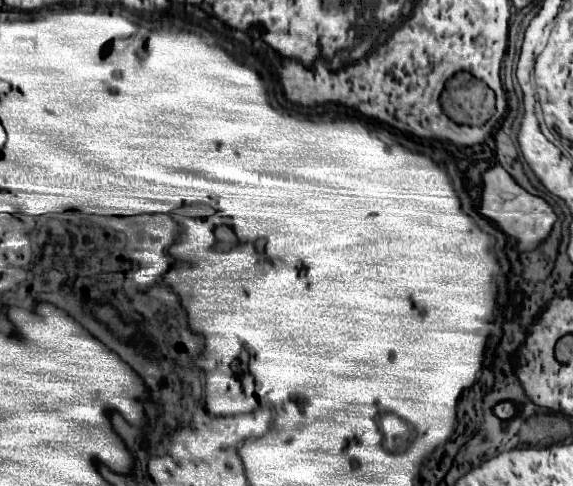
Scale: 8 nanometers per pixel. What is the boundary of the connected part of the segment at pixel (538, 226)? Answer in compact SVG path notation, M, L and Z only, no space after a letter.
M493 166L483 174L483 202L481 202L481 214L489 220L493 220L507 236L511 236L517 242L519 252L535 250L541 242L547 240L551 234L557 214L553 212L553 206L545 202L541 196L529 194L525 188L521 188L509 172L505 172L503 166Z

